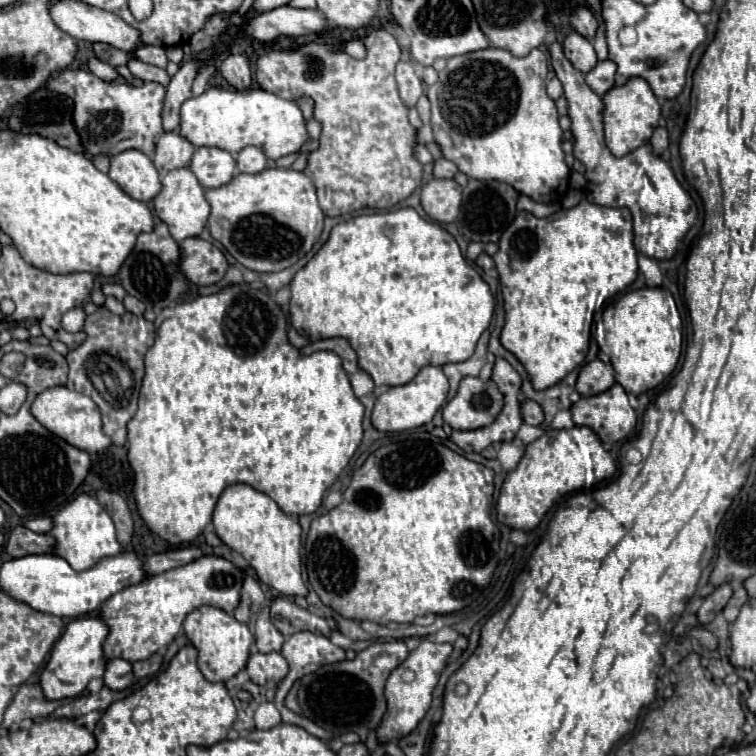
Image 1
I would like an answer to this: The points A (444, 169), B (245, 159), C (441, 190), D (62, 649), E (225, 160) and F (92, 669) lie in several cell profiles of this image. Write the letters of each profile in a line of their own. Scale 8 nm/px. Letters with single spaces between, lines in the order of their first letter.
A
B
C
D F
E

